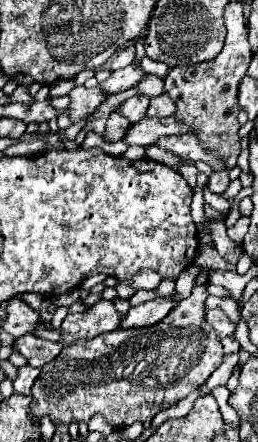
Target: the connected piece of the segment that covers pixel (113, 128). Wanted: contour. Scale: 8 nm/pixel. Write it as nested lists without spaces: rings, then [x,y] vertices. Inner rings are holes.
[[[117,108],[111,112],[111,116],[109,116],[109,120],[107,120],[107,128],[105,128],[105,134],[103,134],[103,138],[107,140],[107,142],[119,142],[121,138],[123,138],[123,134],[125,134],[125,130],[127,130],[127,126],[129,126],[131,122],[127,122],[125,118],[121,118],[121,114],[117,112]]]

